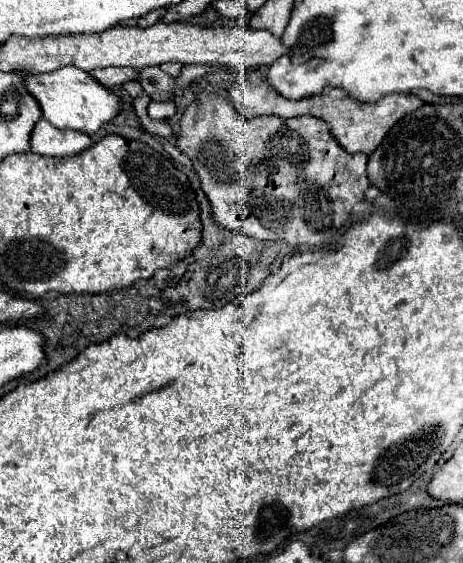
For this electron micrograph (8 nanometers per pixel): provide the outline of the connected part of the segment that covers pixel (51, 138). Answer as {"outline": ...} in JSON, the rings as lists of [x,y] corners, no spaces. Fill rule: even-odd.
{"outline":[[[41,118],[31,132],[31,152],[41,156],[75,156],[91,146],[87,134],[59,130]]]}

